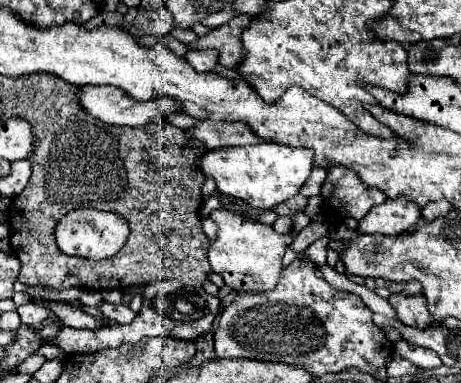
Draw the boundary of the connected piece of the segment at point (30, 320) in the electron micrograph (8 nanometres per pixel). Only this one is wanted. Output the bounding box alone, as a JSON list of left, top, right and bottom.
[18,302,62,330]

